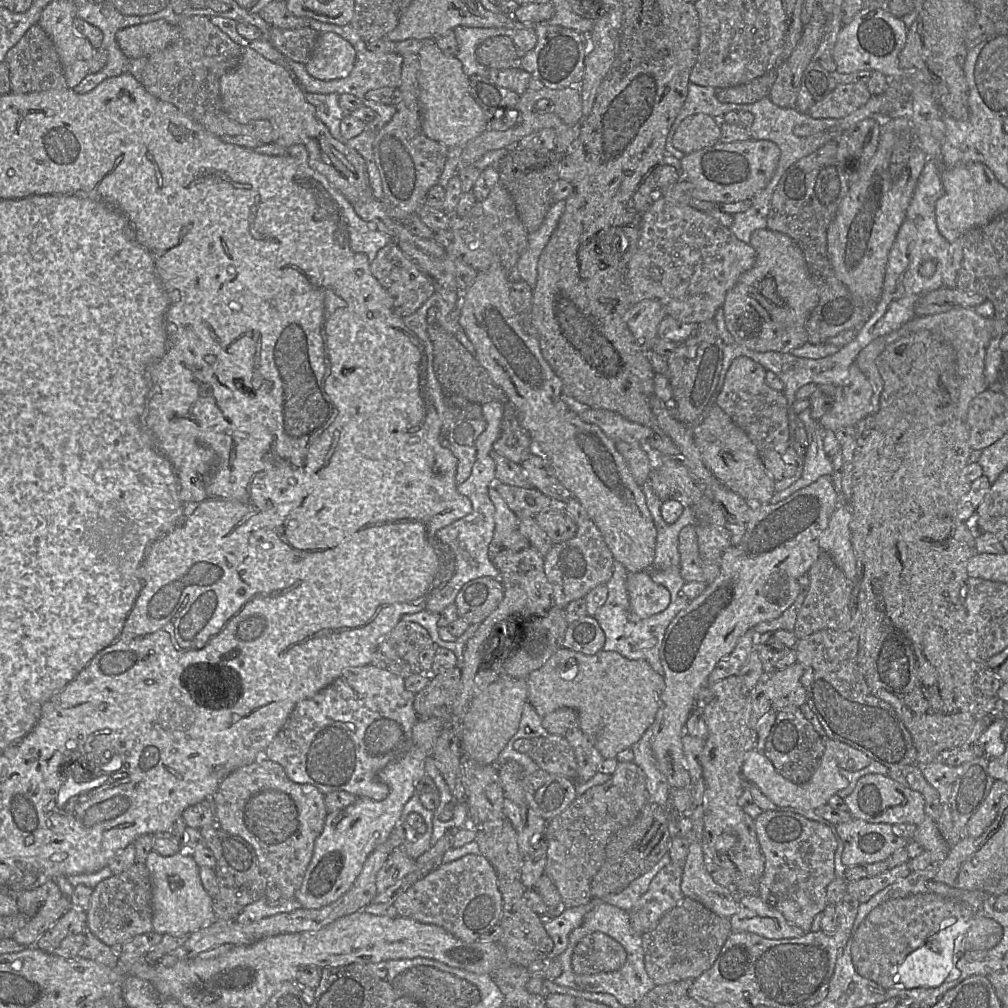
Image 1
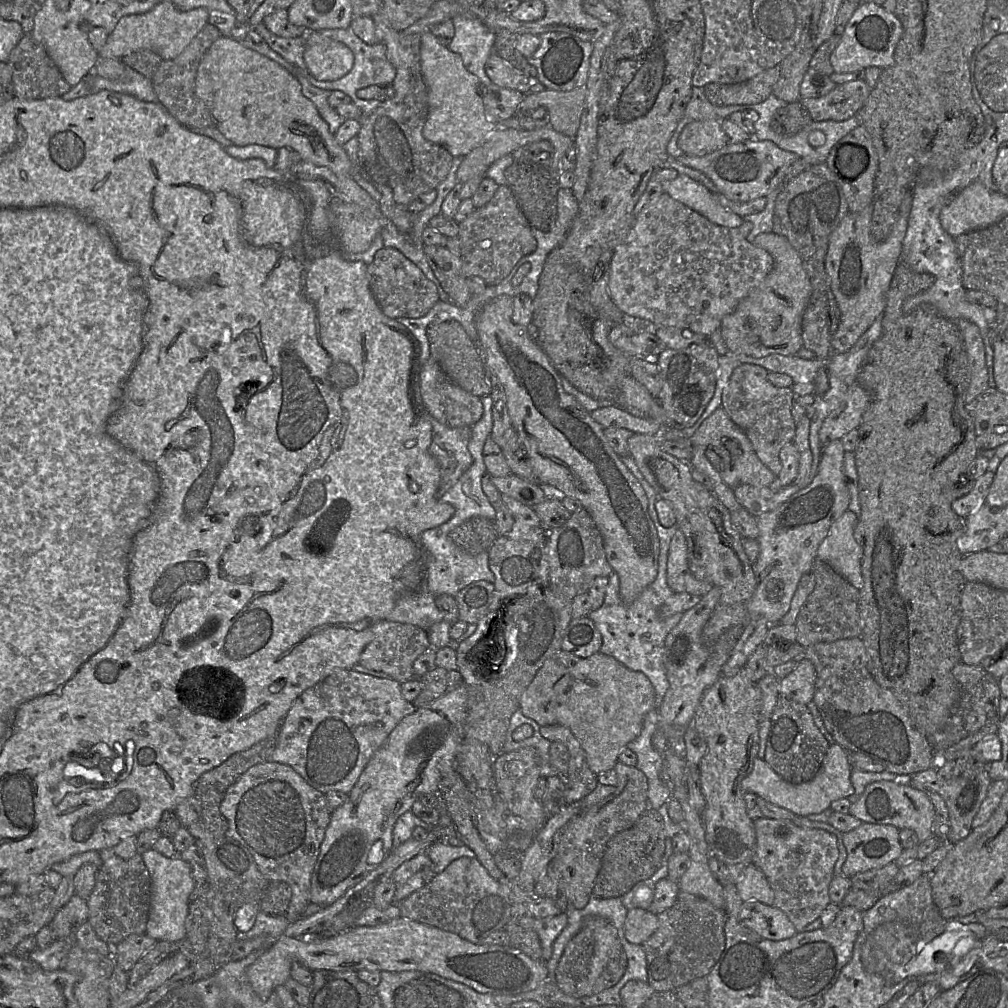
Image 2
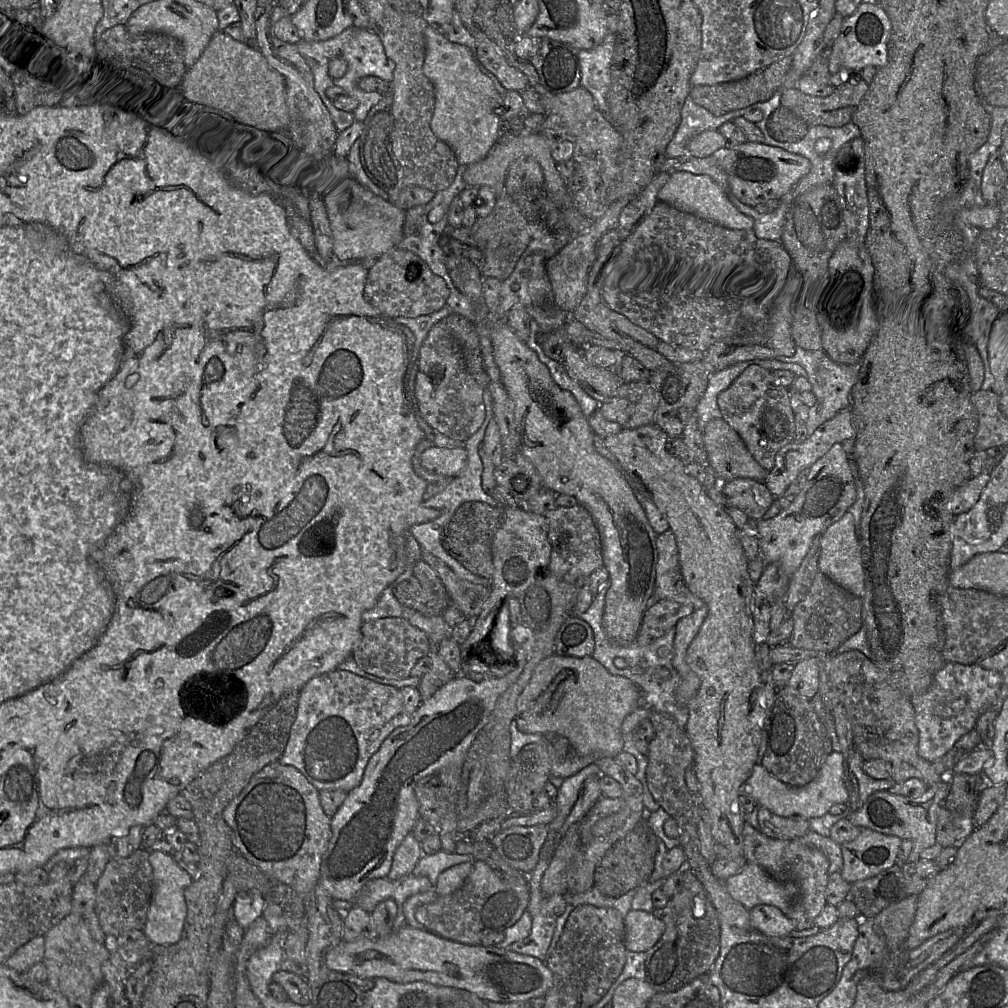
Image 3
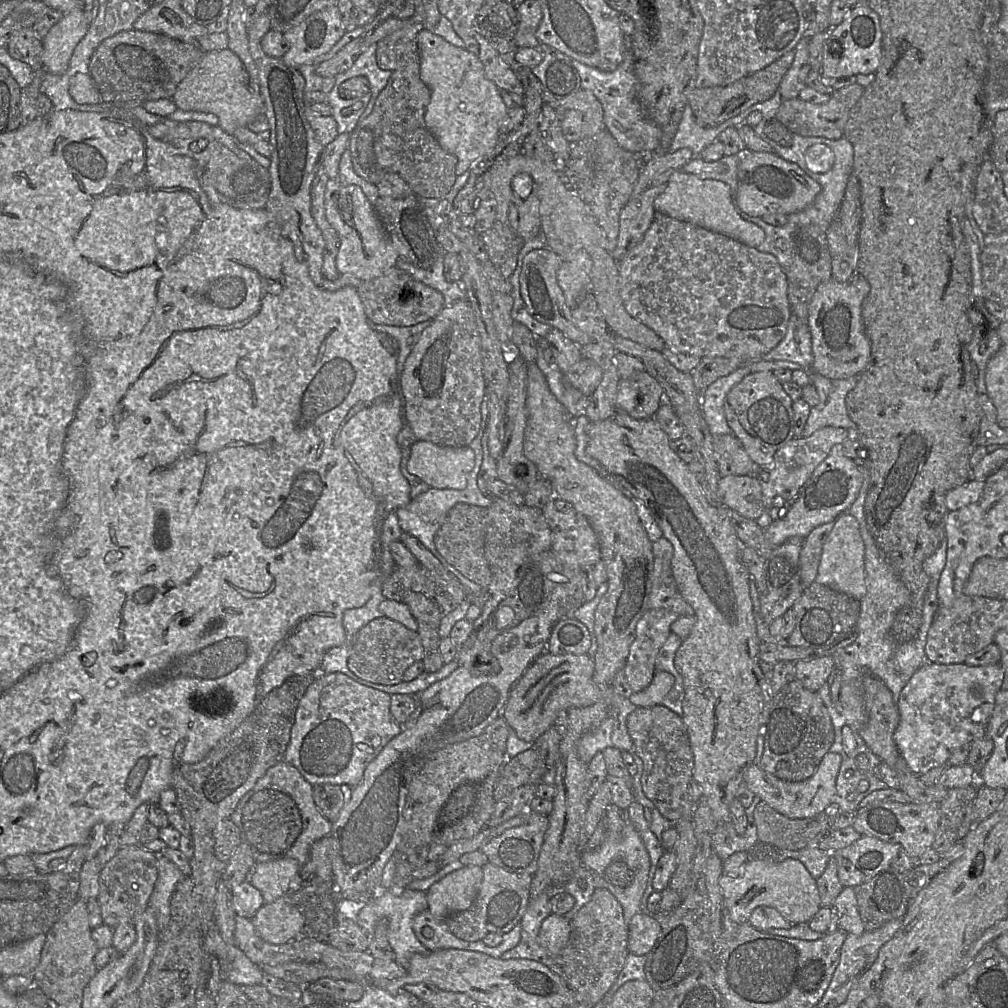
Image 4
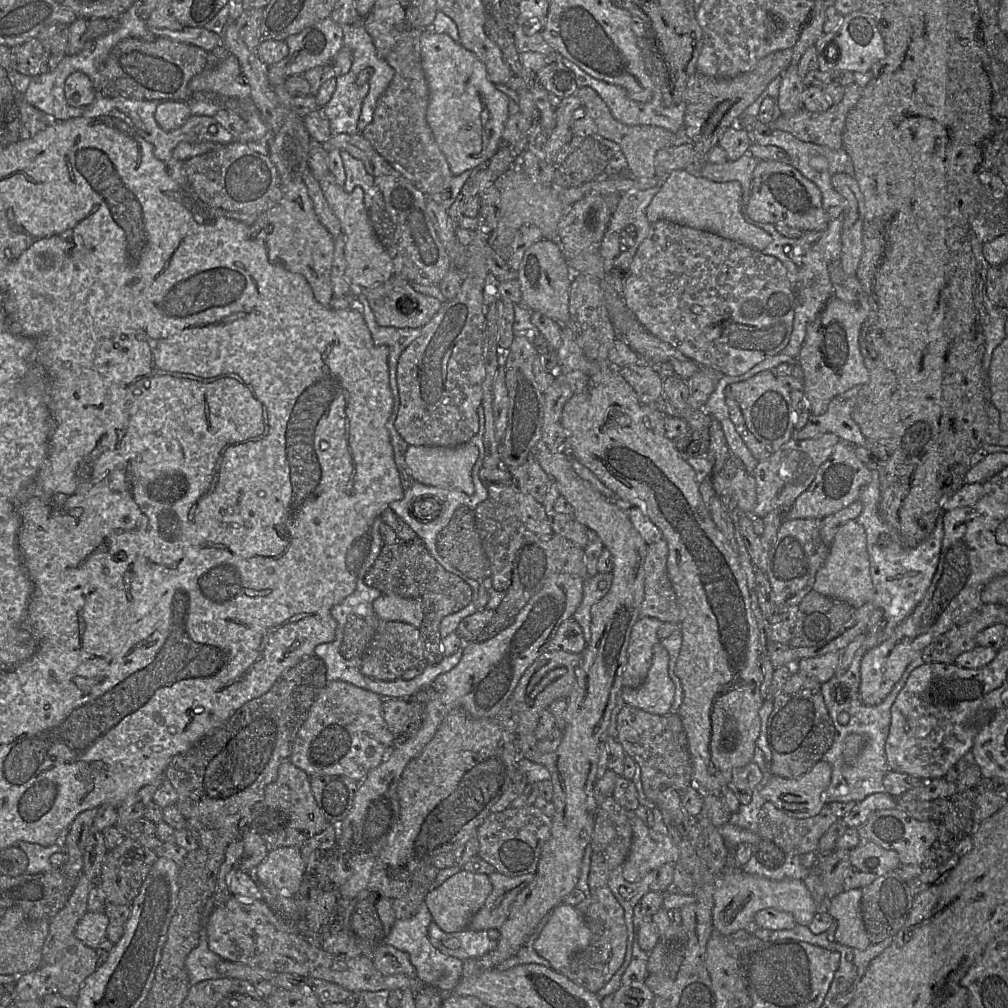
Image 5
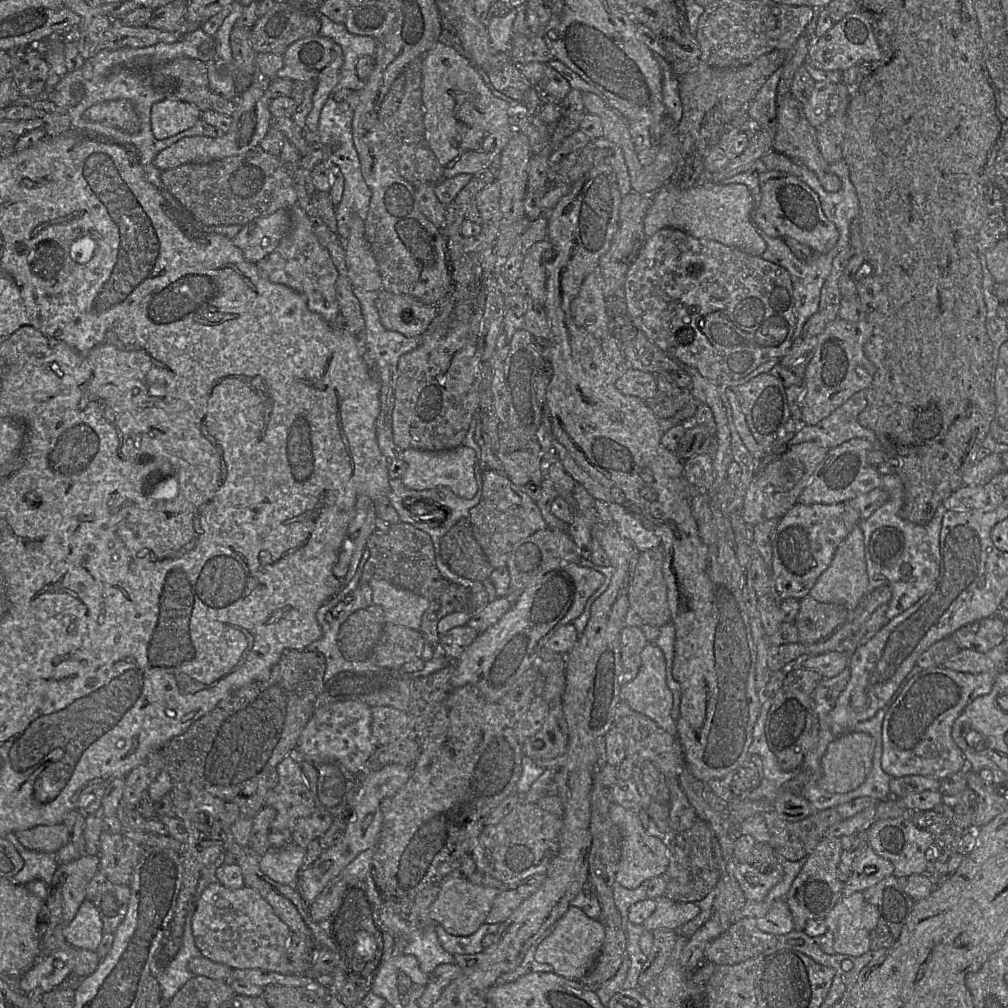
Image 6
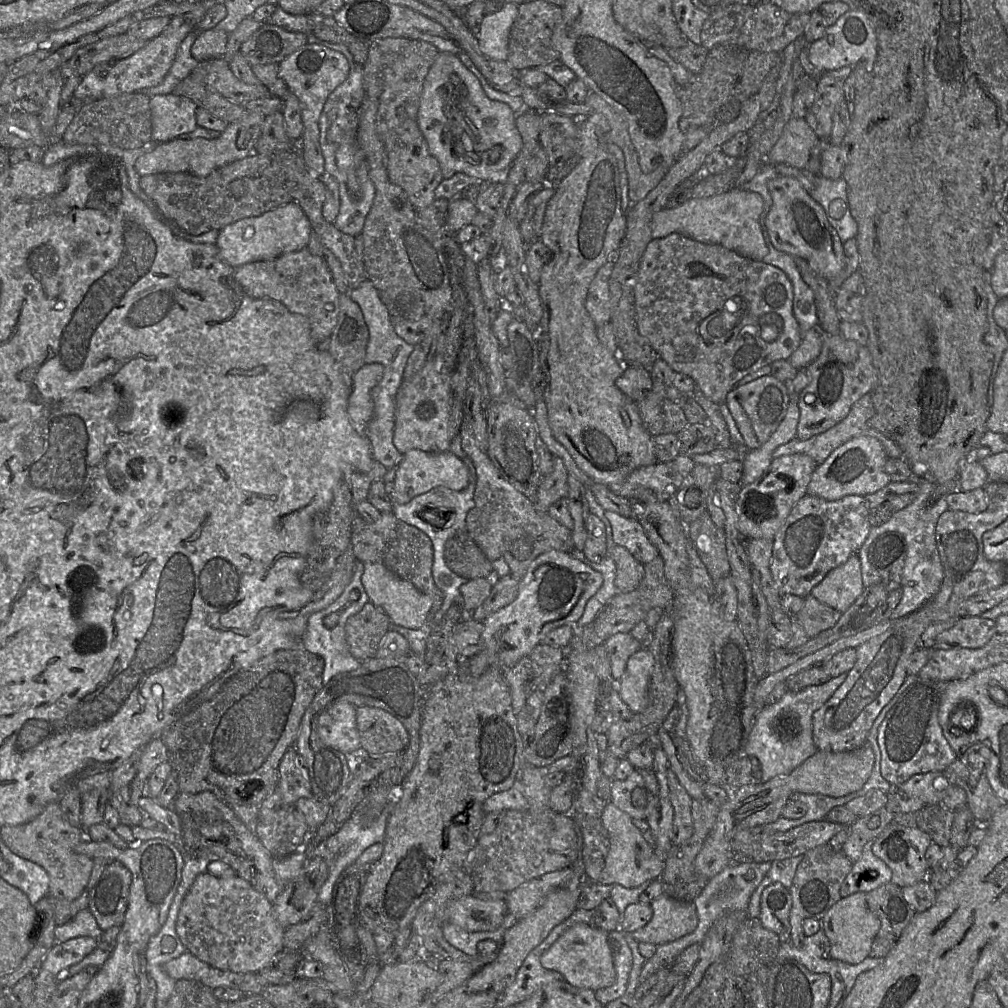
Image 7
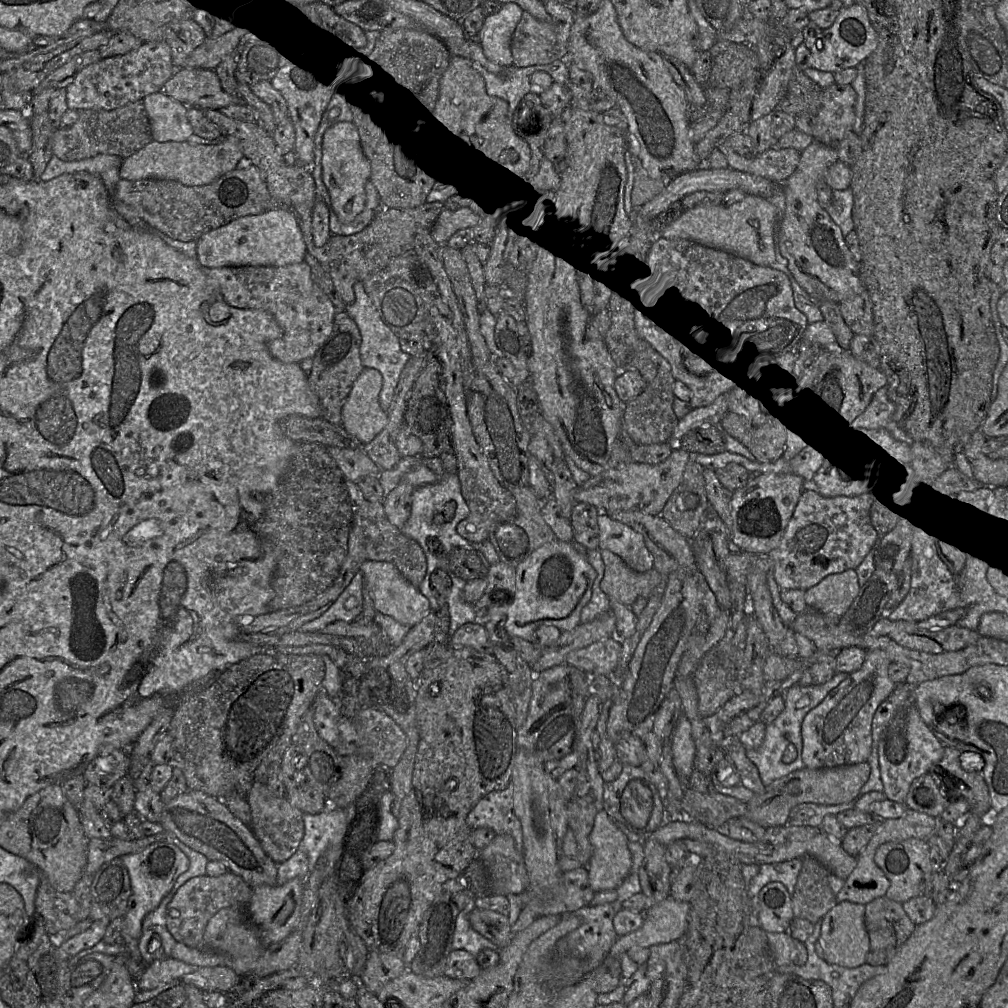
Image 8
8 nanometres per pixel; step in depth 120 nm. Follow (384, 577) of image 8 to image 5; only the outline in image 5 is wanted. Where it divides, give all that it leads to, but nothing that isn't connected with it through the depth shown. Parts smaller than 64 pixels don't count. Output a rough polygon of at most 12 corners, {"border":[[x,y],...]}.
{"border":[[382,593],[373,602],[379,620],[420,628],[423,604],[417,598]]}

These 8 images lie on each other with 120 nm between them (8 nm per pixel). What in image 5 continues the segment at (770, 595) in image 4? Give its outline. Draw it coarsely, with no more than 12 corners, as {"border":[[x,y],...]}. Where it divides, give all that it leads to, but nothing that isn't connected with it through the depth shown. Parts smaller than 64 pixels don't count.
{"border":[[786,519],[769,550],[773,611],[799,605],[829,551],[822,519]]}

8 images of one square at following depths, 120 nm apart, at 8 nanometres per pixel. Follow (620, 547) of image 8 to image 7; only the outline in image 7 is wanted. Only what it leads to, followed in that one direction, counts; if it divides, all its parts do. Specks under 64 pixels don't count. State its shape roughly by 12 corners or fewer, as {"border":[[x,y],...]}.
{"border":[[610,510],[615,545],[642,564],[658,555],[636,518]]}

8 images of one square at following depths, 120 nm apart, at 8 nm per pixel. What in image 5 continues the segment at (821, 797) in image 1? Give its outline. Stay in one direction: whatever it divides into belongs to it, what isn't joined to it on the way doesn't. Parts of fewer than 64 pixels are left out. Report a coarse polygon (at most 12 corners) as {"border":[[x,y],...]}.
{"border":[[820,760],[798,778],[771,775],[761,794],[790,817],[826,805],[831,765]]}

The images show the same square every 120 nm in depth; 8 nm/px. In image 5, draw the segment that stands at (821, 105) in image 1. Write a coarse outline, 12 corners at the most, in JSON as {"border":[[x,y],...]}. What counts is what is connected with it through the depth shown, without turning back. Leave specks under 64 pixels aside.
{"border":[[845,87],[825,112],[801,108],[770,122],[801,141],[839,150],[847,114],[862,88]]}

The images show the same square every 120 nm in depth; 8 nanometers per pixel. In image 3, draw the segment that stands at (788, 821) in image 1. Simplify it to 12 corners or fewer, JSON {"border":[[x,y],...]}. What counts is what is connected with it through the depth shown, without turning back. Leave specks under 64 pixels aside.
{"border":[[746,821],[744,856],[800,895],[786,914],[815,926],[826,902],[829,860],[795,840],[770,838]]}

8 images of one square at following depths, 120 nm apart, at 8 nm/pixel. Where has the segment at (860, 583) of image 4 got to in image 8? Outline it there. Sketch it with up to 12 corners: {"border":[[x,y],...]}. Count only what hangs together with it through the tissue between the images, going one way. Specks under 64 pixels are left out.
{"border":[[856,569],[805,592],[808,609],[841,617],[860,590]]}

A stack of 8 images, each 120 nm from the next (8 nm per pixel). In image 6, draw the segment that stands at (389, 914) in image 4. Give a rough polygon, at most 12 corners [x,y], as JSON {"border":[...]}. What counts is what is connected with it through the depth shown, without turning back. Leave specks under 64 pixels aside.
{"border":[[435,923],[415,928],[401,953],[414,955],[430,974],[455,963],[443,949]]}

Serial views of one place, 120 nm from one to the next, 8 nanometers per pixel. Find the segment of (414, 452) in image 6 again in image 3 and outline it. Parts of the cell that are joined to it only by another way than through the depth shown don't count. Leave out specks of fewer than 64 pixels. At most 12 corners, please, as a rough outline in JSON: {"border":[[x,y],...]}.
{"border":[[430,447],[421,464],[456,477],[467,464],[465,447]]}

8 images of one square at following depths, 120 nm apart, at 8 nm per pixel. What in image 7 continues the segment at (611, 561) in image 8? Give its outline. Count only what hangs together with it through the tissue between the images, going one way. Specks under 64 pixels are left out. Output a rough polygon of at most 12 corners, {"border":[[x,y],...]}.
{"border":[[624,547],[609,548],[620,593],[635,590],[644,565]]}

